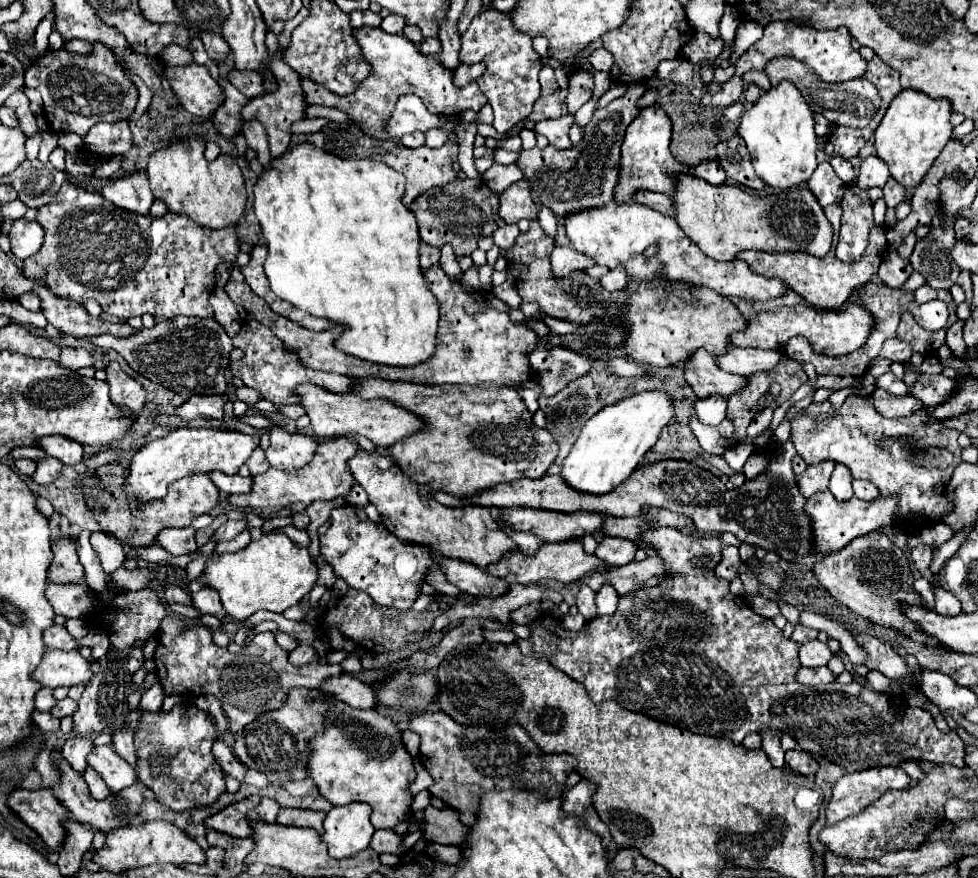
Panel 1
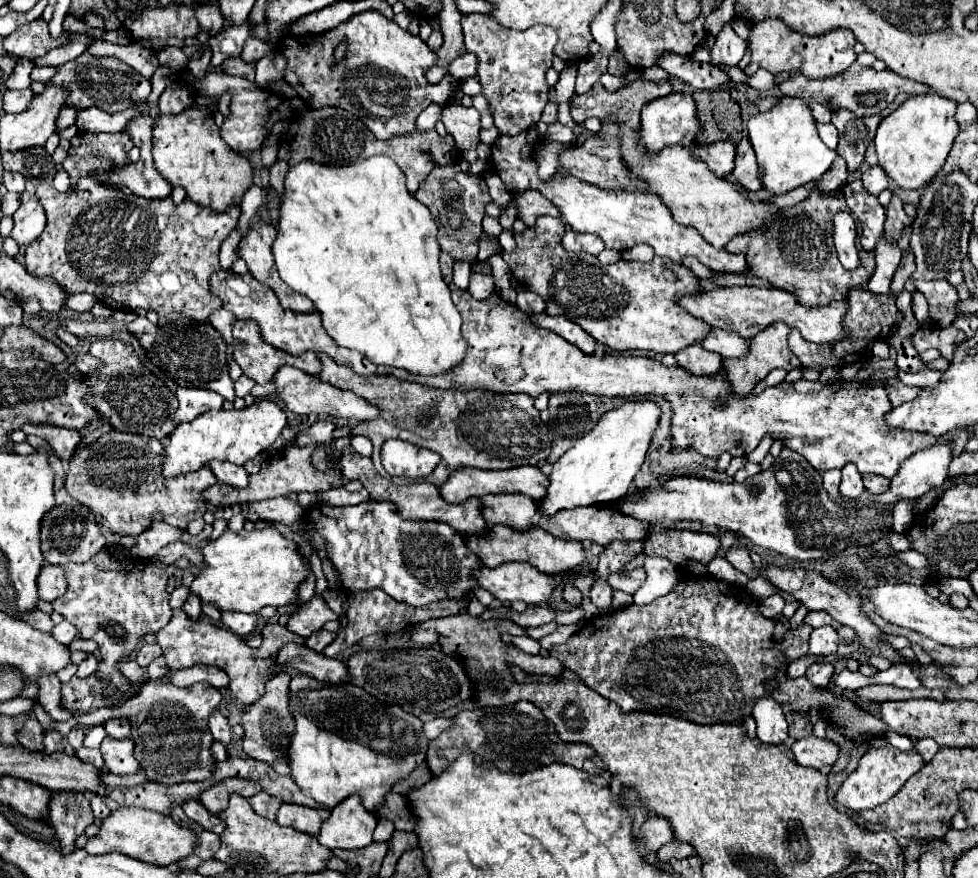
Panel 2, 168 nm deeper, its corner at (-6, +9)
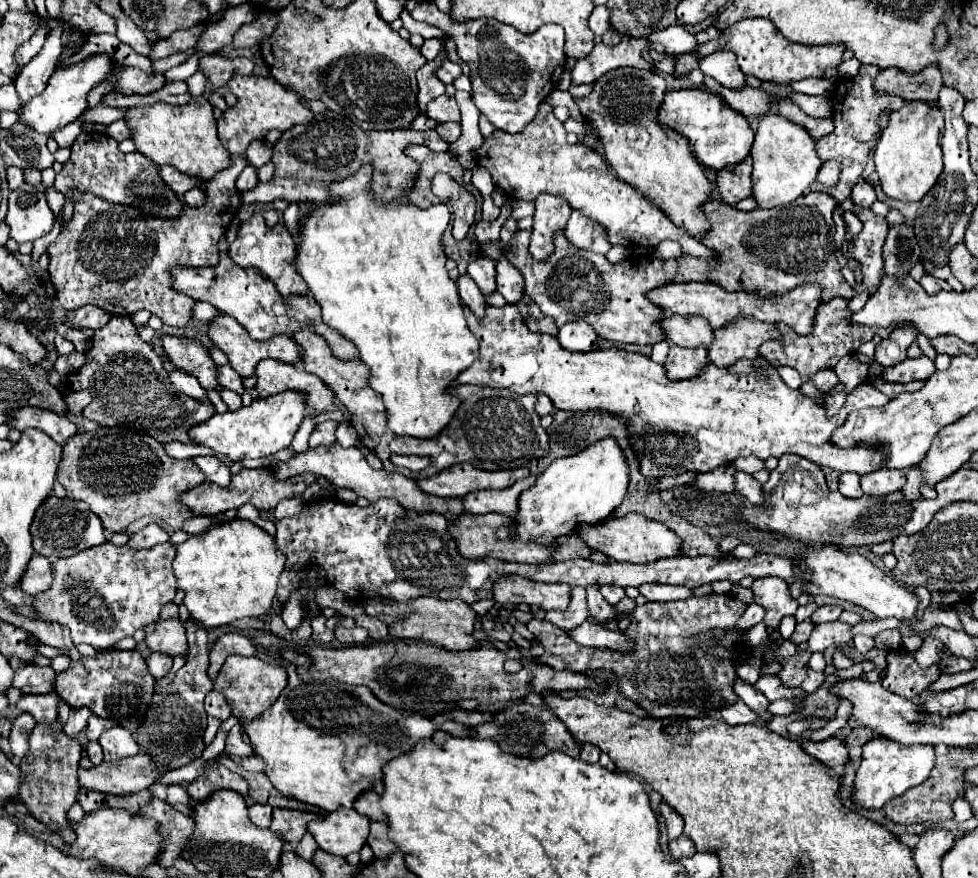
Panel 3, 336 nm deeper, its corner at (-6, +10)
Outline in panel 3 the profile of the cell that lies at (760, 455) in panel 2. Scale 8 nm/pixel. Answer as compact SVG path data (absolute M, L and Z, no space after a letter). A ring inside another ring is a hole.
M755 456L738 458L732 464L737 471L742 470L749 474L754 474L765 468L765 461L760 460Z

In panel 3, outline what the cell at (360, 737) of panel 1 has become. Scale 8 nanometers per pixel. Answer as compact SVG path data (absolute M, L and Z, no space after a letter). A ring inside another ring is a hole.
M288 664L286 670L288 686L282 690L274 706L260 718L244 724L254 752L266 762L266 776L284 796L296 798L328 812L336 810L338 806L352 806L354 798L358 798L362 790L370 790L374 788L374 782L382 780L382 766L388 760L396 758L398 754L410 752L418 742L430 738L434 732L432 720L422 718L422 714L394 718L394 712L400 710L380 702L366 686L350 686L334 680L302 682L292 664Z

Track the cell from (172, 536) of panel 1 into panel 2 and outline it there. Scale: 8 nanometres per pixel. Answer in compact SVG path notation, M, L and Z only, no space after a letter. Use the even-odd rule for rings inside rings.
M152 523L142 535L136 537L136 545L130 549L130 553L140 559L150 559L162 547L166 547L174 541L180 541L182 533L184 533L182 529L176 529L168 523Z

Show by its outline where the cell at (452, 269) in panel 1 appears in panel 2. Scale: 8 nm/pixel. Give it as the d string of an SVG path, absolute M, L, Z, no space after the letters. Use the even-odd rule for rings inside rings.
M454 263L454 277L452 277L454 285L456 285L458 289L466 291L466 289L468 289L470 273L472 273L472 271L470 271L470 265L466 265L466 263Z

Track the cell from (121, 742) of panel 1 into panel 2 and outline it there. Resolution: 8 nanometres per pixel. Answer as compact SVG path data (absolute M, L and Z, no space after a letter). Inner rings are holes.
M108 719L102 725L110 737L130 737L130 723L126 723L126 719Z

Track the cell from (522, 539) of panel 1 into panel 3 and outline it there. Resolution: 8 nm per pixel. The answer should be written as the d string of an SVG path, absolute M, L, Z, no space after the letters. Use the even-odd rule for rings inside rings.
M530 474L524 480L518 480L514 486L504 490L480 490L464 496L464 510L468 514L504 514L512 518L518 512L518 498L522 490L528 490L538 480L538 474Z

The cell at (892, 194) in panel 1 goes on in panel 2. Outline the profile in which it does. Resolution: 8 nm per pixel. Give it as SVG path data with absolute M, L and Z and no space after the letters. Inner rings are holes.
M892 195L892 201L890 201L890 205L886 207L884 233L886 233L886 235L896 243L898 237L900 237L900 233L902 233L908 225L912 225L912 219L904 213L900 197L898 197L898 195Z

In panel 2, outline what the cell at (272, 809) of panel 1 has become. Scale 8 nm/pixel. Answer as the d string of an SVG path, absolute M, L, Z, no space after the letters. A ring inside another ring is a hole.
M258 793L258 795L254 795L250 799L250 805L252 805L252 809L260 817L266 817L266 819L274 821L276 819L276 813L278 813L278 807L282 805L282 801L280 799L274 799L274 797L266 795L266 793Z

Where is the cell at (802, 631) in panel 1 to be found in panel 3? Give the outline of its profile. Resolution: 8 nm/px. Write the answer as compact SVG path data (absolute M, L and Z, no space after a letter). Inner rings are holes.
M820 606L820 608L810 616L810 620L812 620L814 624L834 622L834 620L838 620L840 612L842 612L842 608L840 608L840 606Z

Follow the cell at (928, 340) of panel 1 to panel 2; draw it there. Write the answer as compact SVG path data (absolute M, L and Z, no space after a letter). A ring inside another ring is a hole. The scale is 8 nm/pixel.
M944 279L918 281L916 287L918 287L918 291L924 293L928 305L930 305L930 319L942 327L950 325L954 321L954 307L958 303L956 289Z

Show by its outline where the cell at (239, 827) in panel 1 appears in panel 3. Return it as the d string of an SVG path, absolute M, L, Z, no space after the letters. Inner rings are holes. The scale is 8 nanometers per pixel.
M220 764L206 768L194 782L188 784L186 792L192 796L194 802L204 802L210 794L214 794L216 790L222 790L222 788L236 790L238 794L248 796L248 782L242 780L240 774L228 770Z

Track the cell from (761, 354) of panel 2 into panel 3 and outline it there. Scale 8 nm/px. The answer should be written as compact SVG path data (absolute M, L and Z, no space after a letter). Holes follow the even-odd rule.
M738 318L736 322L716 330L716 340L708 348L708 358L722 368L732 366L740 358L756 360L760 356L760 346L774 338L782 338L776 324Z

